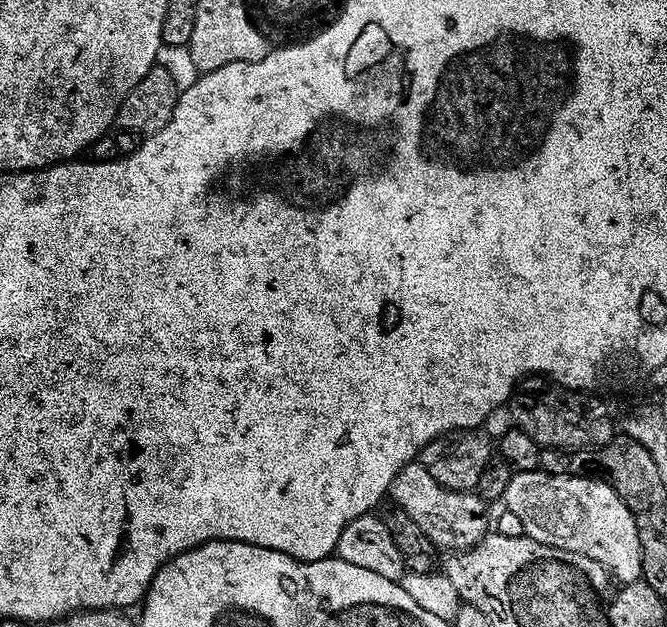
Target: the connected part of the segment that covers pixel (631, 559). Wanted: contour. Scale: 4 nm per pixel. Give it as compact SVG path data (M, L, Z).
M543 470L535 472L518 472L511 477L508 489L504 492L507 511L522 522L524 536L531 543L544 544L548 549L557 548L570 554L582 554L607 568L613 577L632 576L640 572L640 539L634 514L622 502L622 498L612 489L611 484L600 480L587 480L587 475L551 476Z

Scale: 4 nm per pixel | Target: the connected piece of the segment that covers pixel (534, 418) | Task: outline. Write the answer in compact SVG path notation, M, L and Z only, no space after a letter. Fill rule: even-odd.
M528 378L517 384L506 408L512 411L511 423L530 434L530 438L534 438L541 449L580 450L588 446L584 444L603 446L617 439L617 421L612 421L607 406L600 400L603 399L582 392L571 392L544 378Z

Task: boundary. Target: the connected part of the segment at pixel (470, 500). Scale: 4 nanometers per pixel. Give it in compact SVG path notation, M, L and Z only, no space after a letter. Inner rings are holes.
M420 463L407 464L396 476L390 493L394 503L418 524L422 534L445 552L469 551L490 532L490 518L475 491L455 492L444 488L424 469Z

